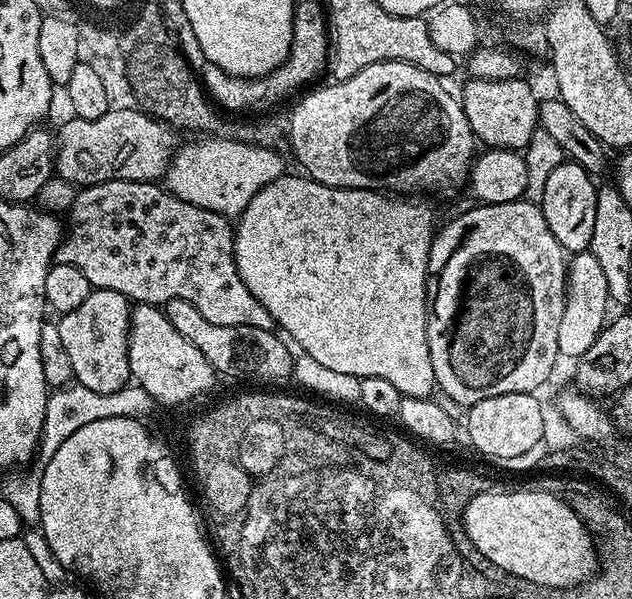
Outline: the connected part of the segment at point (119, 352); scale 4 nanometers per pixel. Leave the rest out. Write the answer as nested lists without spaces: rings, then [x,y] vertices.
[[[95,289],[71,313],[56,320],[59,337],[67,348],[73,378],[95,393],[111,394],[130,382],[129,374],[129,312],[130,300],[111,289]]]

